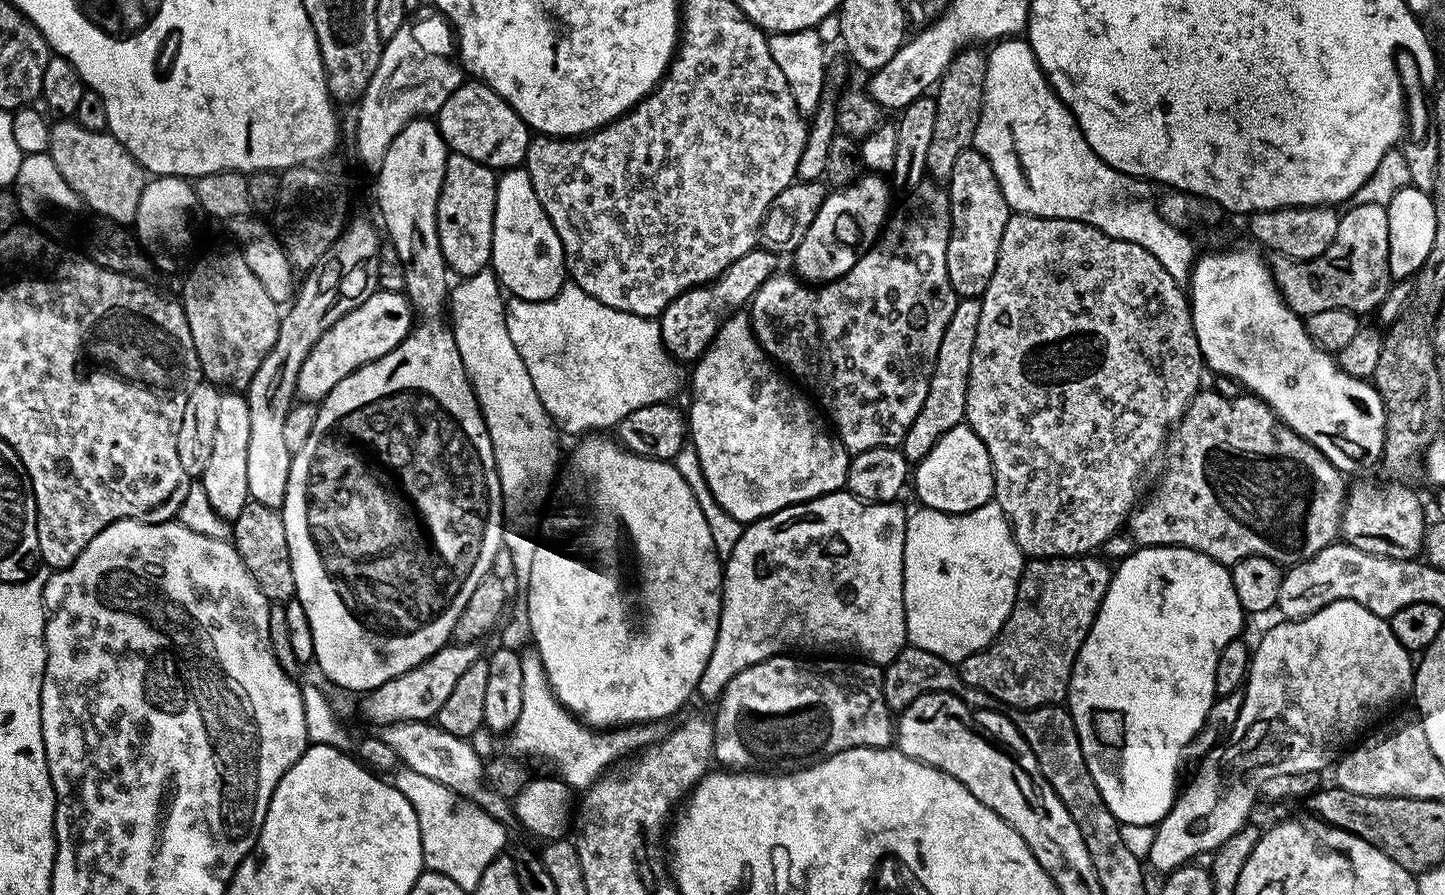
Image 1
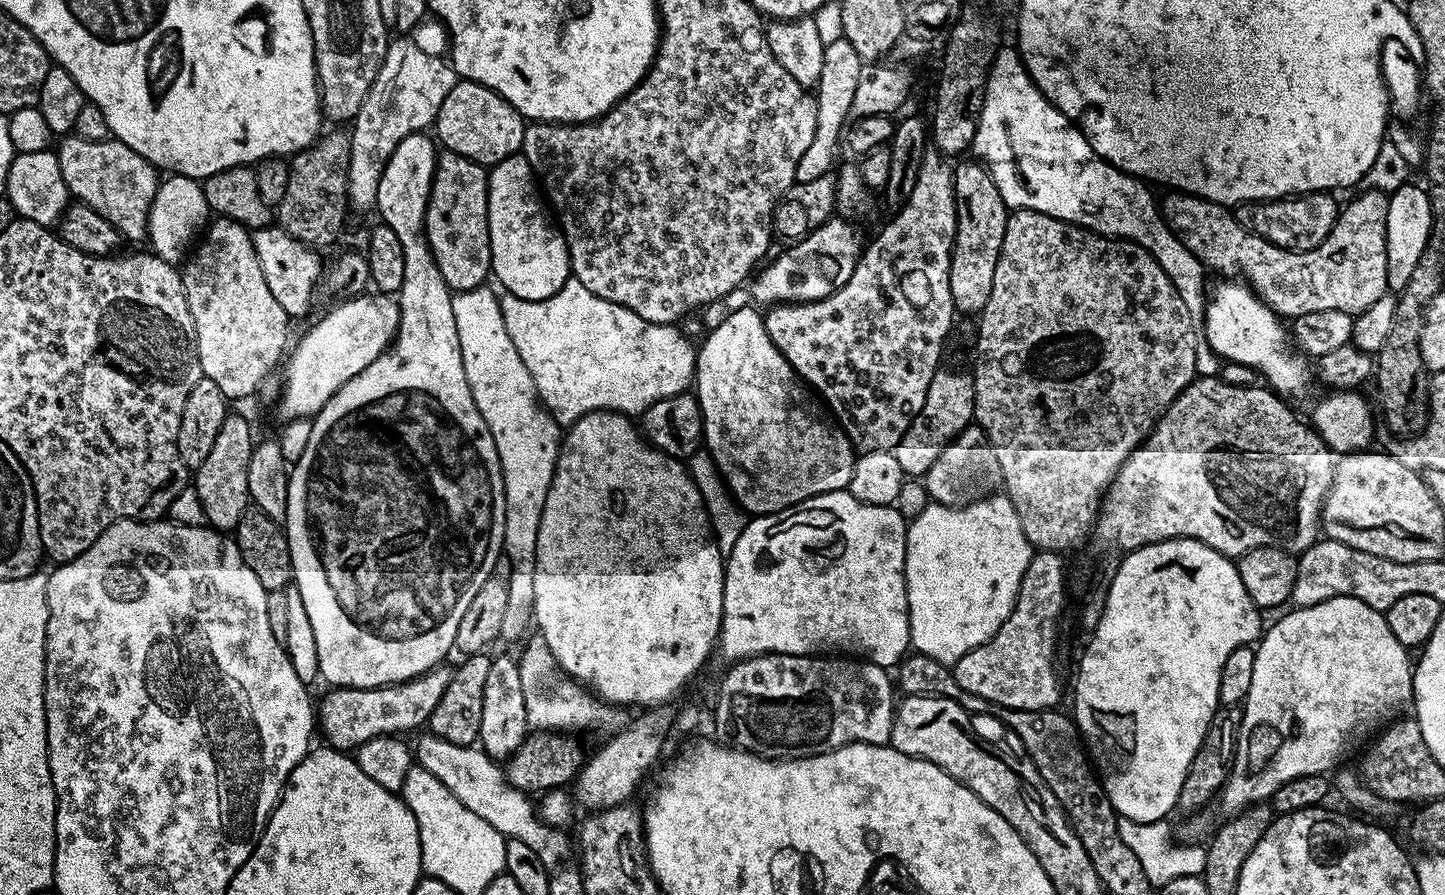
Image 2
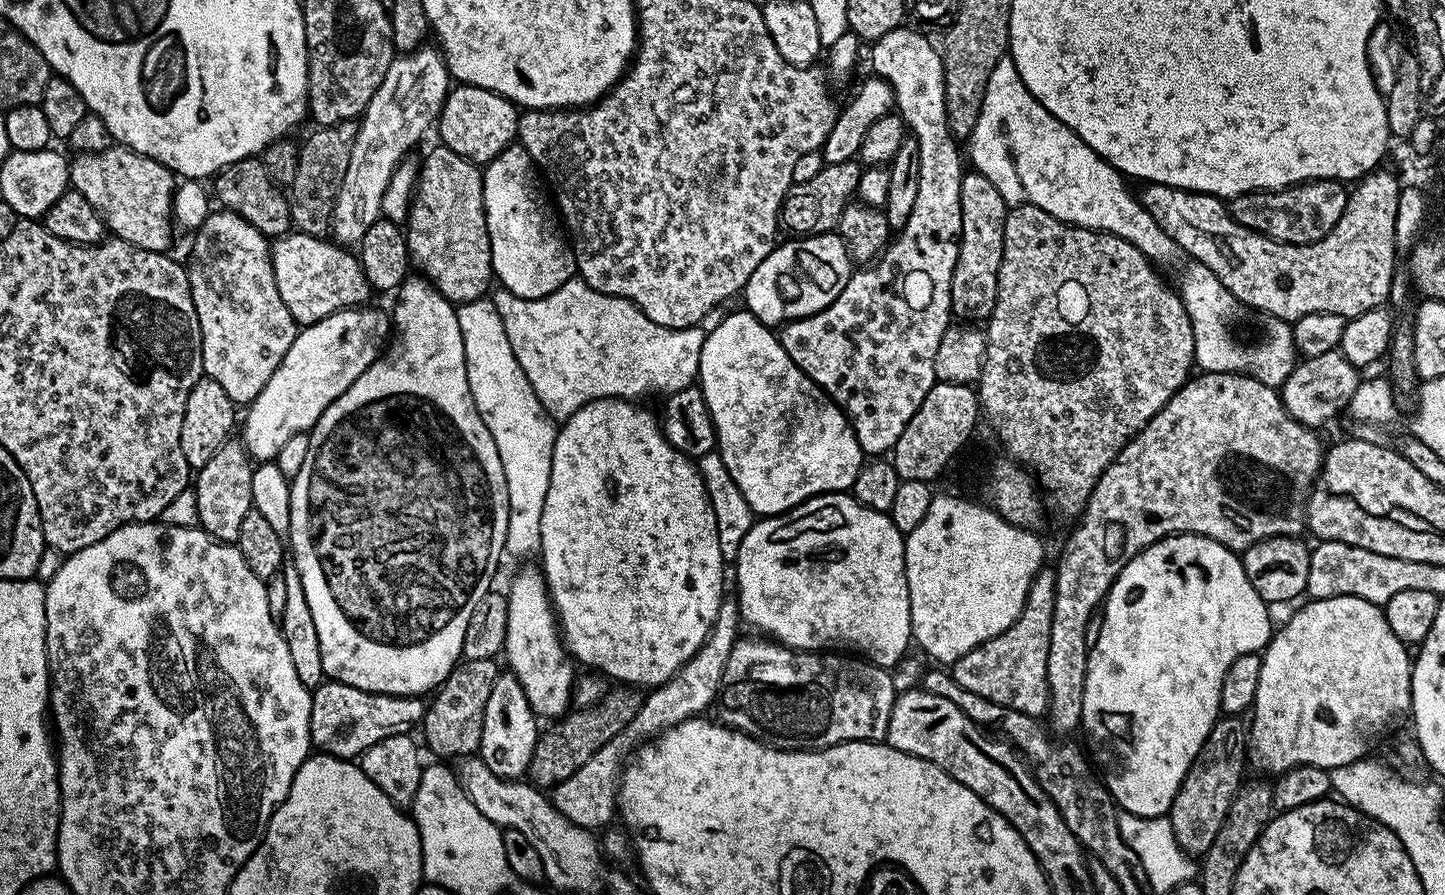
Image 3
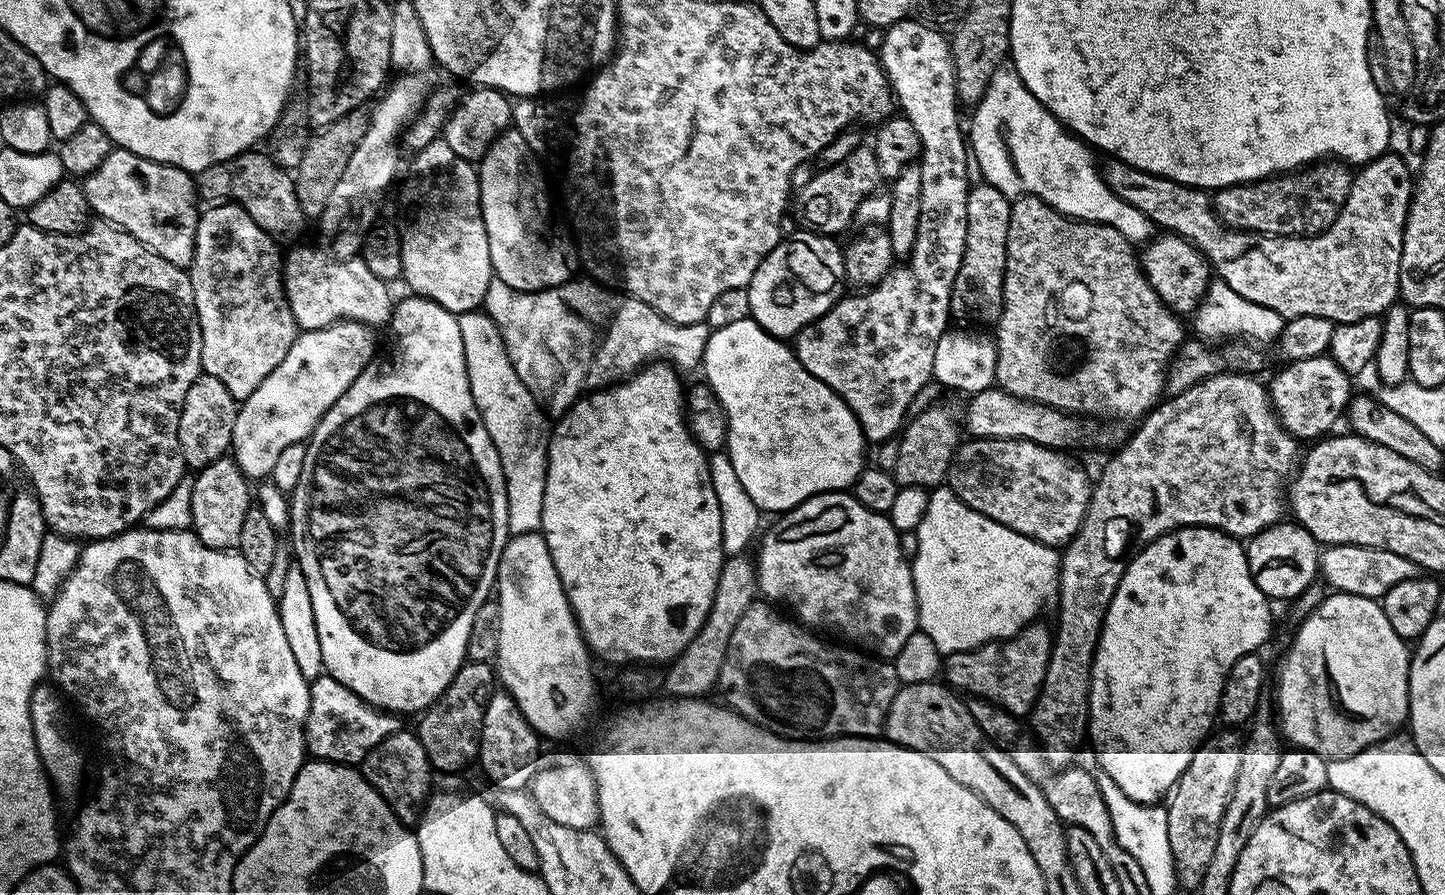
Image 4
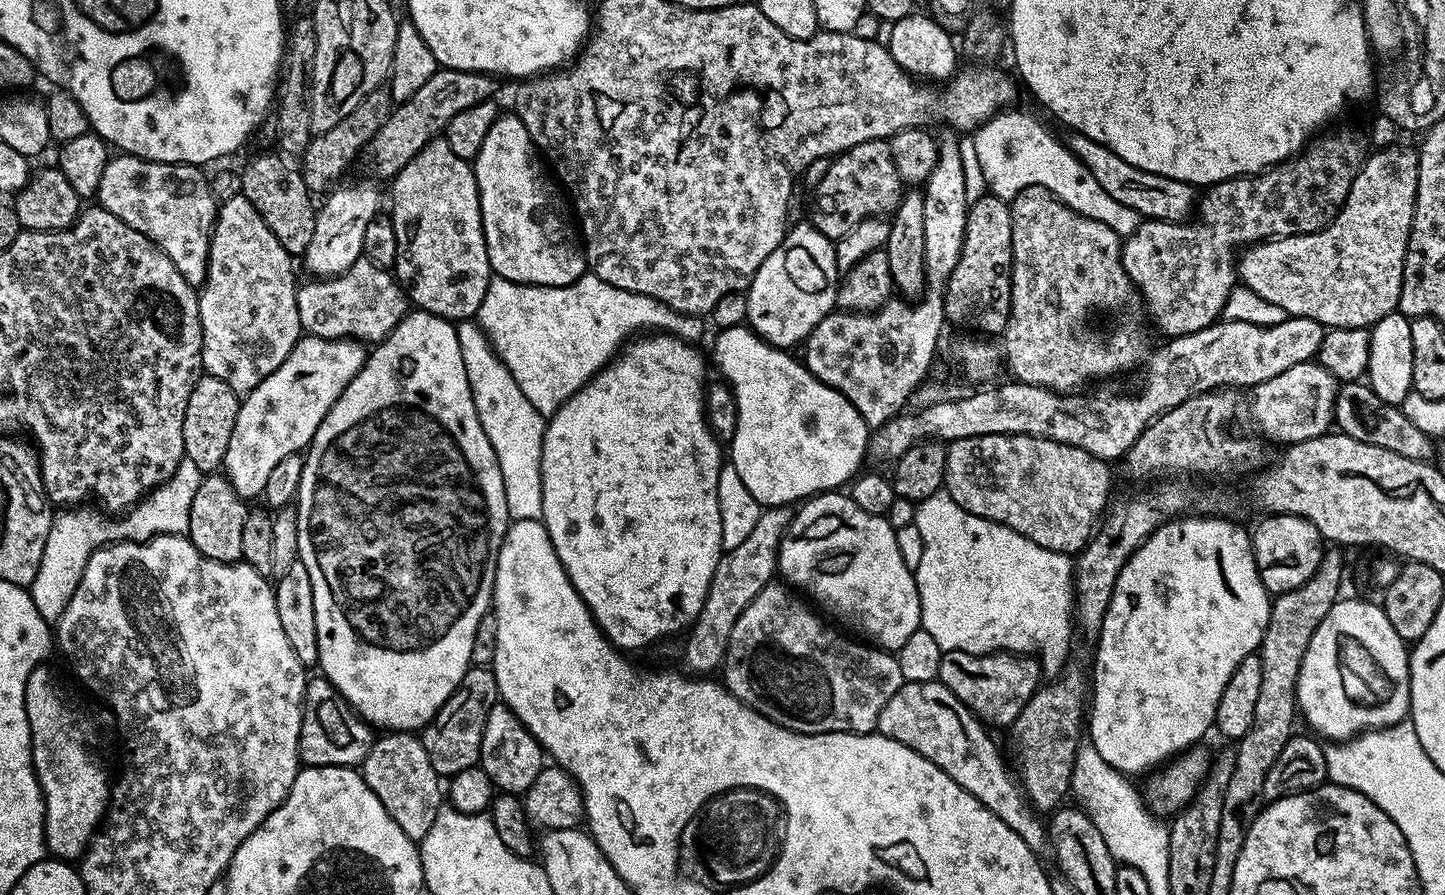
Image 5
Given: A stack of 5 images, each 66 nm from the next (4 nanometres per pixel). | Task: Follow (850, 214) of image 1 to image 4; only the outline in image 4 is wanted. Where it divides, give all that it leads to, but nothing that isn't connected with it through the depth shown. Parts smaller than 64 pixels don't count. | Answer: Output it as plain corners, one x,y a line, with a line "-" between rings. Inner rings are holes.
812,230
796,232
793,236
785,235
780,245
760,263
750,285
752,292
751,319
757,320
771,336
781,338
795,337
797,332
812,324
822,314
826,314
838,299
836,291
845,287
844,254
841,245
833,237
817,234

